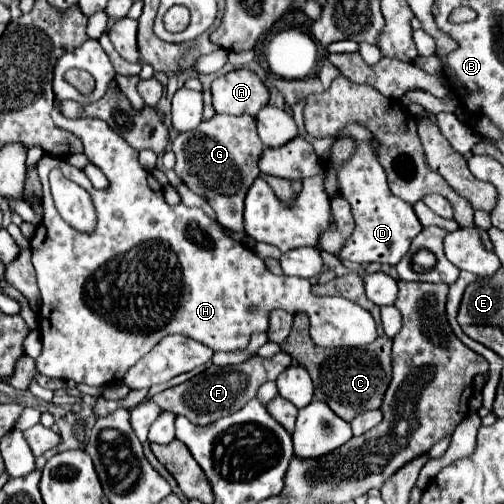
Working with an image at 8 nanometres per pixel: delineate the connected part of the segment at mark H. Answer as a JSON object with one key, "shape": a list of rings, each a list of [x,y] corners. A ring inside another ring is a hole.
{"shape":[[[59,102],[55,104],[53,108],[53,120],[59,128],[63,130],[69,130],[73,132],[85,146],[85,154],[87,158],[101,168],[101,172],[107,176],[109,180],[109,186],[105,190],[95,190],[91,180],[85,176],[83,170],[71,166],[67,162],[60,160],[50,155],[44,155],[39,164],[37,164],[37,170],[39,170],[39,178],[41,178],[41,184],[43,184],[43,222],[35,228],[35,234],[33,234],[33,240],[31,240],[31,250],[33,250],[33,266],[35,266],[35,274],[37,274],[37,284],[39,284],[39,290],[41,290],[41,308],[39,308],[39,332],[41,332],[41,340],[43,340],[43,352],[41,356],[37,358],[37,370],[49,378],[65,378],[65,380],[75,380],[77,384],[83,382],[83,384],[89,384],[89,386],[105,386],[105,384],[113,384],[113,382],[121,382],[125,372],[137,364],[139,358],[143,358],[161,338],[169,336],[169,334],[183,334],[183,336],[189,336],[189,338],[195,338],[199,342],[203,342],[205,346],[209,346],[211,350],[223,350],[223,352],[231,352],[231,350],[243,350],[247,344],[249,344],[249,338],[255,334],[255,332],[267,332],[269,328],[269,314],[273,310],[285,310],[289,314],[299,314],[299,312],[305,312],[309,318],[311,318],[311,338],[316,345],[323,348],[341,348],[341,346],[365,346],[365,344],[371,344],[375,338],[377,338],[377,330],[375,330],[375,320],[373,316],[363,310],[361,306],[353,304],[351,300],[347,298],[339,298],[339,296],[315,296],[311,292],[311,284],[309,280],[305,278],[291,278],[291,276],[275,276],[267,270],[265,262],[247,246],[243,246],[241,242],[233,240],[227,230],[223,226],[219,226],[219,222],[215,222],[213,218],[209,218],[201,208],[187,208],[187,206],[169,206],[163,198],[163,188],[161,184],[153,178],[153,174],[149,174],[137,160],[137,150],[133,150],[119,134],[115,134],[103,120],[93,120],[93,118],[79,118],[79,120],[67,120],[59,114]],[[51,168],[61,168],[63,174],[69,174],[71,180],[77,180],[79,186],[83,186],[91,196],[93,196],[93,204],[95,204],[95,210],[97,210],[97,228],[95,228],[95,234],[81,234],[77,230],[73,230],[63,218],[59,218],[59,212],[53,204],[53,198],[51,198],[51,192],[49,192],[49,172]]]}

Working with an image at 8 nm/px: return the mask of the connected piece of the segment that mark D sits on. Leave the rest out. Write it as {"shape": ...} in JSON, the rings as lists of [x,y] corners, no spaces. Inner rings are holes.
{"shape":[[[351,124],[343,130],[341,136],[353,136],[359,142],[359,150],[347,164],[339,168],[339,174],[337,174],[341,196],[349,200],[351,212],[355,218],[355,230],[347,240],[345,248],[337,256],[339,260],[351,260],[361,264],[369,264],[369,262],[397,264],[403,258],[403,254],[409,250],[411,240],[421,232],[423,226],[415,216],[413,206],[391,194],[385,170],[369,146],[369,140],[373,138],[369,130],[363,126]]]}

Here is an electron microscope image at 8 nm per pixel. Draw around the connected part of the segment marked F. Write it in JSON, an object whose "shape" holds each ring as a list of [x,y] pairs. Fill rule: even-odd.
{"shape":[[[279,352],[273,358],[255,356],[237,366],[221,366],[219,368],[219,366],[211,364],[207,370],[203,370],[195,378],[175,386],[175,388],[167,388],[167,390],[151,396],[149,400],[157,402],[157,406],[161,406],[163,410],[187,416],[191,422],[205,426],[205,424],[219,420],[221,416],[229,416],[237,410],[241,410],[257,394],[261,384],[265,384],[267,380],[275,380],[289,364],[291,364],[291,356],[285,352]]]}

